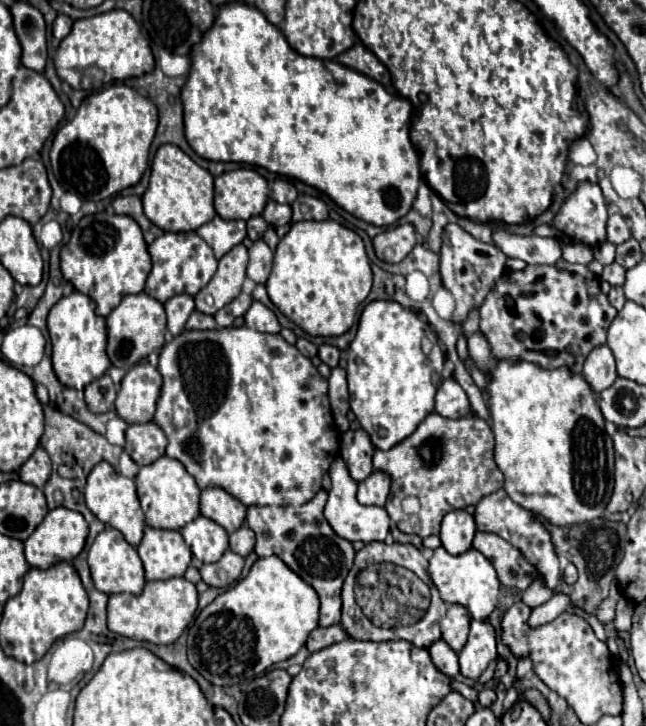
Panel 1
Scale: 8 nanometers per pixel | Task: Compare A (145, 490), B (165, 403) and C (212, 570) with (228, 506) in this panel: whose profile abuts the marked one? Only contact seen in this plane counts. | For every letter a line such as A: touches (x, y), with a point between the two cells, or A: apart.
A: touches (199, 501)
B: touches (229, 493)
C: apart

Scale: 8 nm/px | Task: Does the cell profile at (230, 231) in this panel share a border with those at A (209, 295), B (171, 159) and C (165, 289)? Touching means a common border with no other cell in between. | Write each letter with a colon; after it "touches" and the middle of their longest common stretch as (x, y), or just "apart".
A: touches (229, 250)
B: touches (205, 222)
C: touches (207, 244)

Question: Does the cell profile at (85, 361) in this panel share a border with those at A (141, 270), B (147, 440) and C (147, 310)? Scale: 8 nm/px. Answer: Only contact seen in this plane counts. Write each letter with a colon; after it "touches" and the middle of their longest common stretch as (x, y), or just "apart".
A: touches (92, 300)
B: apart
C: touches (106, 343)

